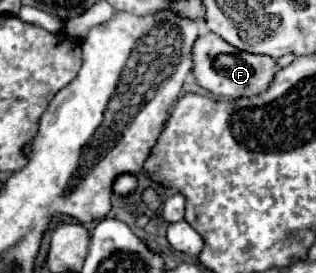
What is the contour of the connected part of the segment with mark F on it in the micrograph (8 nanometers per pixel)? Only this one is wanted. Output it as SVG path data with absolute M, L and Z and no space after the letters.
M207 32L197 38L193 46L193 74L201 88L209 90L211 94L225 98L225 100L237 100L245 96L257 96L263 94L275 74L277 74L277 60L269 58L267 54L249 54L243 50L237 50L235 46L229 46L221 36Z

